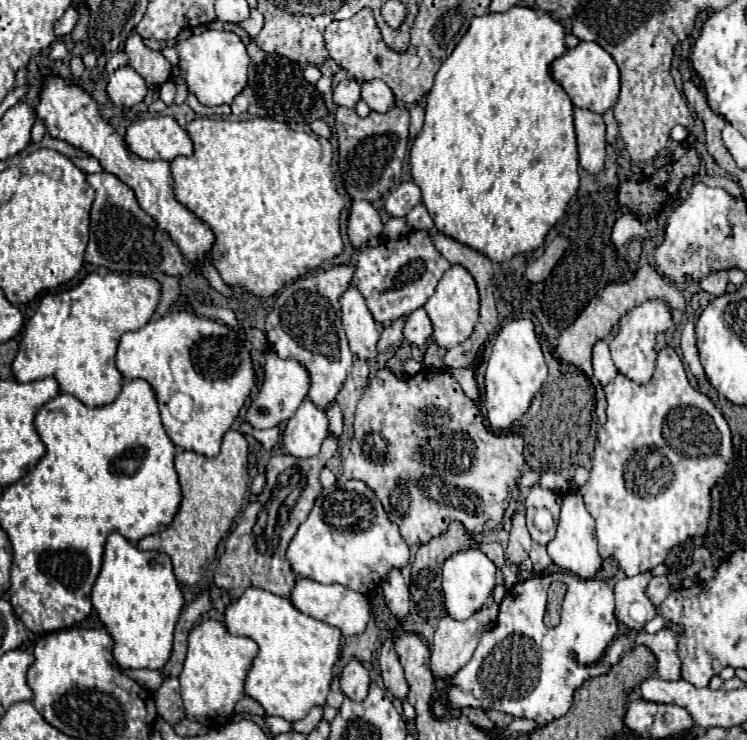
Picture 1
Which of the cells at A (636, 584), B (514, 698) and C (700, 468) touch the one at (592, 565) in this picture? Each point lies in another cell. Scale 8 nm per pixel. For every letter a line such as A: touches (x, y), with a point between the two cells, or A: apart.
A: apart
B: touches (575, 574)
C: touches (594, 523)

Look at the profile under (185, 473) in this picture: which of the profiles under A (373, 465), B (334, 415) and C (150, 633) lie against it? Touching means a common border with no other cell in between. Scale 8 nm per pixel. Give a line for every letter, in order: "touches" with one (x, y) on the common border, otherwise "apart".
A: apart
B: apart
C: touches (168, 556)

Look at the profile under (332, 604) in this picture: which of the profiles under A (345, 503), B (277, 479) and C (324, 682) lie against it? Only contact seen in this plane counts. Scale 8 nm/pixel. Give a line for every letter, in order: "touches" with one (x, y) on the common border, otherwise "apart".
A: touches (330, 583)
B: touches (294, 587)
C: touches (316, 618)

